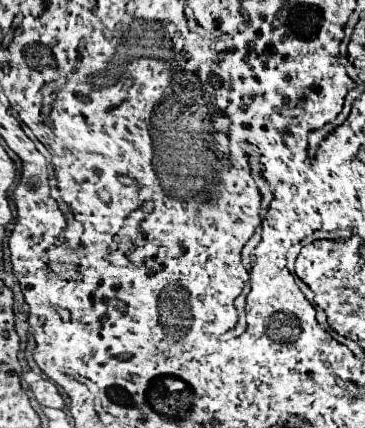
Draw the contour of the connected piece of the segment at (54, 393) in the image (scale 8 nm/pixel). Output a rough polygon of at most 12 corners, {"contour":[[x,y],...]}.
{"contour":[[50,380],[30,386],[40,406],[64,408],[66,398]]}

